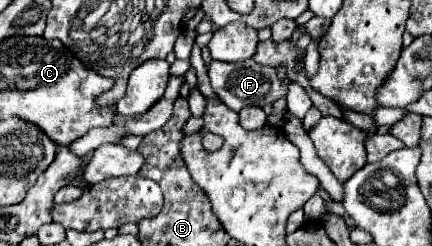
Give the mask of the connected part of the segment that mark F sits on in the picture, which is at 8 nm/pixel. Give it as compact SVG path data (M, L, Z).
M213 60L207 68L207 74L209 74L211 86L213 86L215 94L219 96L219 100L235 112L239 112L245 106L261 106L263 108L267 104L277 102L279 98L285 98L285 94L287 94L287 84L283 84L283 80L277 76L277 72L269 66L261 66L253 60L233 62L233 64Z

